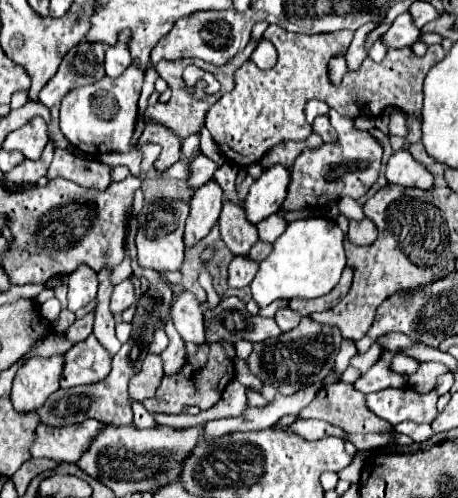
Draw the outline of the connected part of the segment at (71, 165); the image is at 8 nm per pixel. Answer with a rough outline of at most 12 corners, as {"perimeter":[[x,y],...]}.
{"perimeter":[[55,150],[47,182],[65,178],[79,186],[105,190],[109,166]]}

